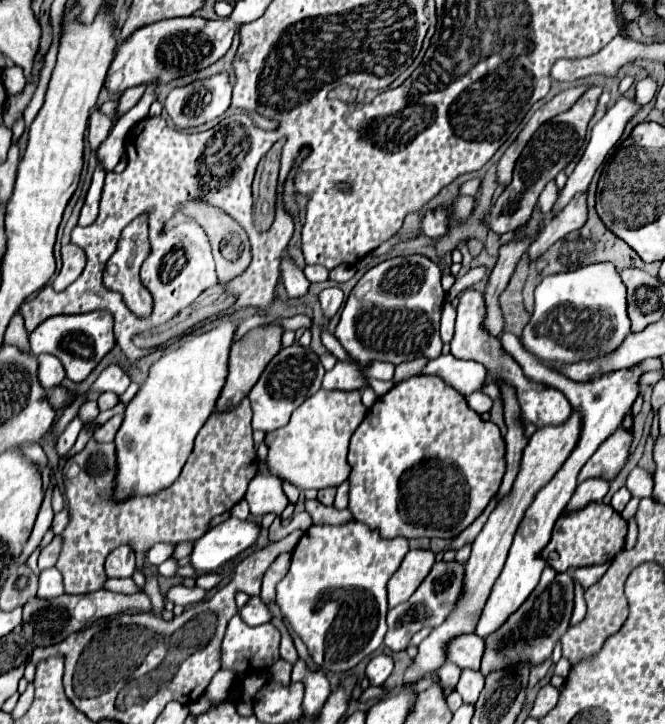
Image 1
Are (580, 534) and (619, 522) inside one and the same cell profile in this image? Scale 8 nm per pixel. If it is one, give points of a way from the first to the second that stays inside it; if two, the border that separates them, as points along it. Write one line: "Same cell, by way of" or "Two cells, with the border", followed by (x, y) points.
Same cell, by way of (581, 533), (591, 535)

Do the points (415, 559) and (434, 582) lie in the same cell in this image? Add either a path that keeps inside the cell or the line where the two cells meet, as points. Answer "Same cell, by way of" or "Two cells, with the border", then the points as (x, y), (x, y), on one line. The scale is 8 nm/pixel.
Two cells, with the border (389, 609), (395, 608), (402, 604), (402, 602), (409, 600), (410, 596), (420, 587), (424, 578), (428, 576), (436, 562)

